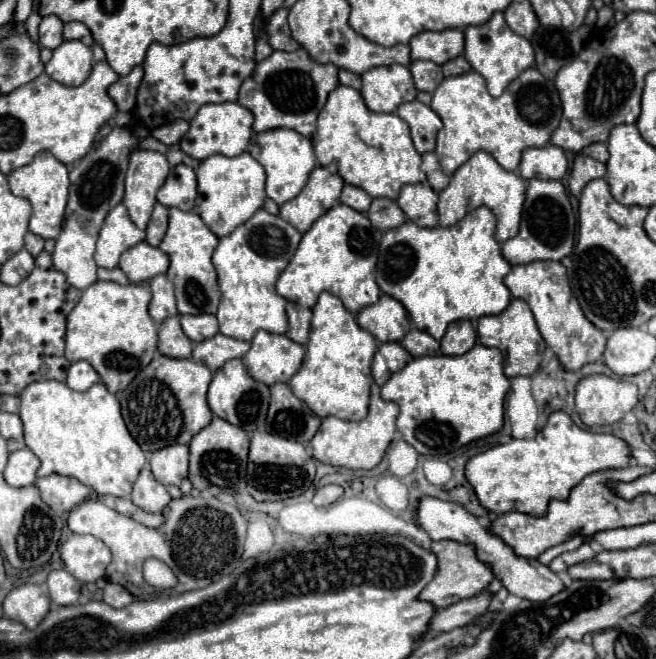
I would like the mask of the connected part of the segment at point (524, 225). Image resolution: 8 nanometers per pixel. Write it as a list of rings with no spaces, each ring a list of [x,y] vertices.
[[[531,179],[527,187],[527,199],[523,205],[521,229],[513,239],[501,243],[501,251],[511,265],[531,263],[537,259],[561,261],[565,255],[573,251],[573,237],[575,237],[575,215],[561,181]]]

